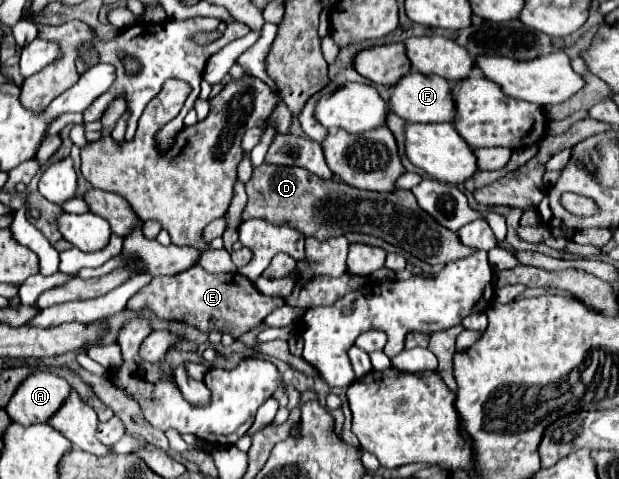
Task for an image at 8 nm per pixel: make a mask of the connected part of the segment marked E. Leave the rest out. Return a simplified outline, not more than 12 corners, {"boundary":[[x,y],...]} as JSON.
{"boundary":[[199,264],[157,276],[127,308],[239,338],[283,298]]}

